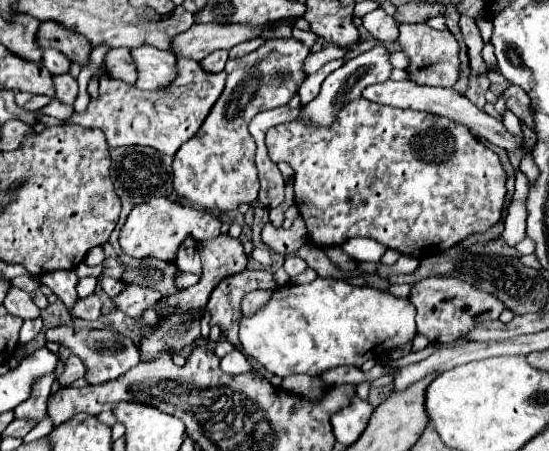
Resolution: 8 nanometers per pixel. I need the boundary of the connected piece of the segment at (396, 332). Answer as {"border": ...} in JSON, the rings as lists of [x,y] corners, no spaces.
{"border":[[[317,277],[315,281],[311,283],[305,283],[305,285],[285,285],[285,287],[279,287],[273,291],[273,297],[271,301],[261,307],[253,317],[243,317],[241,319],[241,325],[239,325],[239,341],[245,349],[245,353],[253,359],[257,359],[257,363],[269,371],[271,375],[281,375],[281,377],[289,377],[293,373],[305,373],[305,375],[311,375],[311,377],[317,377],[321,375],[323,371],[327,369],[333,369],[333,367],[339,367],[339,365],[355,365],[355,367],[361,367],[361,363],[367,359],[367,357],[375,357],[375,355],[381,355],[393,347],[401,347],[405,345],[411,337],[415,335],[415,305],[411,305],[411,299],[409,297],[395,297],[391,295],[389,291],[381,291],[381,289],[375,289],[375,287],[369,287],[369,285],[351,285],[347,281],[337,281],[337,279],[321,279]]]}

